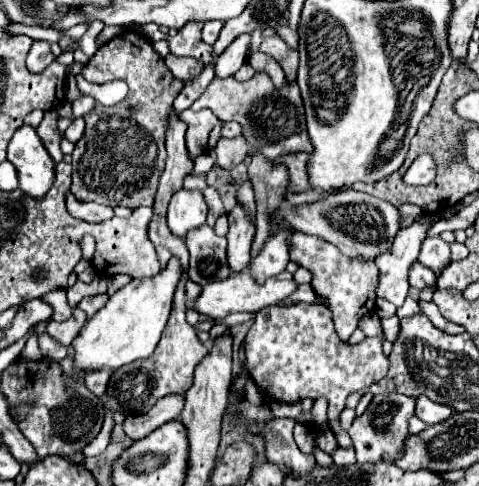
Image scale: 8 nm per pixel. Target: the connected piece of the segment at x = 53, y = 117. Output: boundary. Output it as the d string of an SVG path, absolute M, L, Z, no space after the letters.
M52 109L52 111L46 111L44 113L44 119L40 123L40 127L36 129L44 147L48 149L50 157L60 163L62 161L62 151L60 151L60 141L62 141L62 133L58 131L58 113Z

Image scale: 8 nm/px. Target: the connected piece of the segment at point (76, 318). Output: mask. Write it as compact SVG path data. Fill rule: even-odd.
M74 309L72 311L72 317L62 321L62 323L56 323L56 321L50 321L48 323L48 335L54 337L56 341L60 341L62 345L70 345L72 343L72 337L76 335L76 329L80 329L80 325L86 321L86 313L82 309Z

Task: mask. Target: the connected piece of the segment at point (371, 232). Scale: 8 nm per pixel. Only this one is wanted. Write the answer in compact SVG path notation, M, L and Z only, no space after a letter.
M354 189L338 191L328 195L326 199L296 205L296 207L278 207L276 213L286 219L292 229L316 235L334 247L340 249L342 255L354 257L360 261L374 261L378 255L392 249L392 241L396 233L400 231L398 221L398 209L394 205L388 205L386 201L380 201L378 197L372 197L368 193L360 193Z

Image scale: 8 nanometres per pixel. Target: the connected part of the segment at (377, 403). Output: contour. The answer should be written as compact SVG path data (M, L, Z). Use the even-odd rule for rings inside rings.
M388 393L388 395L374 395L368 409L354 419L354 423L348 429L348 435L354 443L356 461L358 463L376 463L382 459L382 453L386 453L392 461L400 457L400 449L408 437L408 419L414 415L416 397Z

